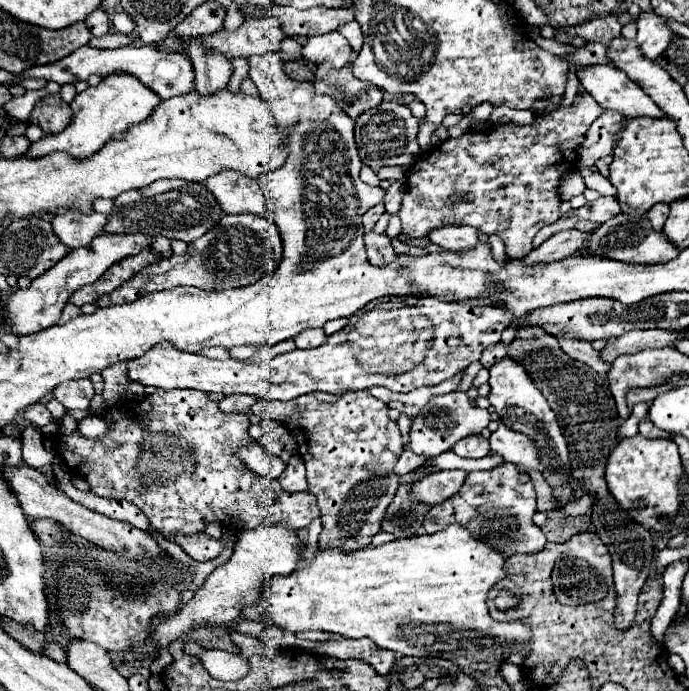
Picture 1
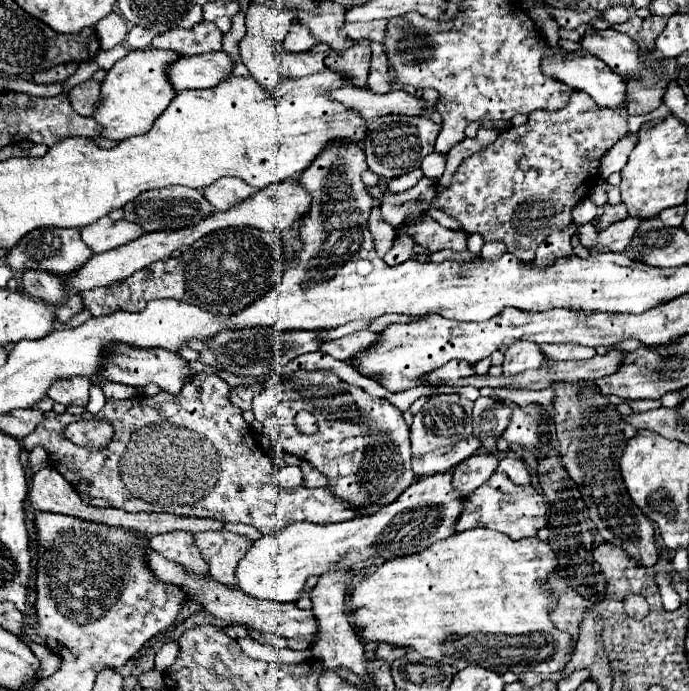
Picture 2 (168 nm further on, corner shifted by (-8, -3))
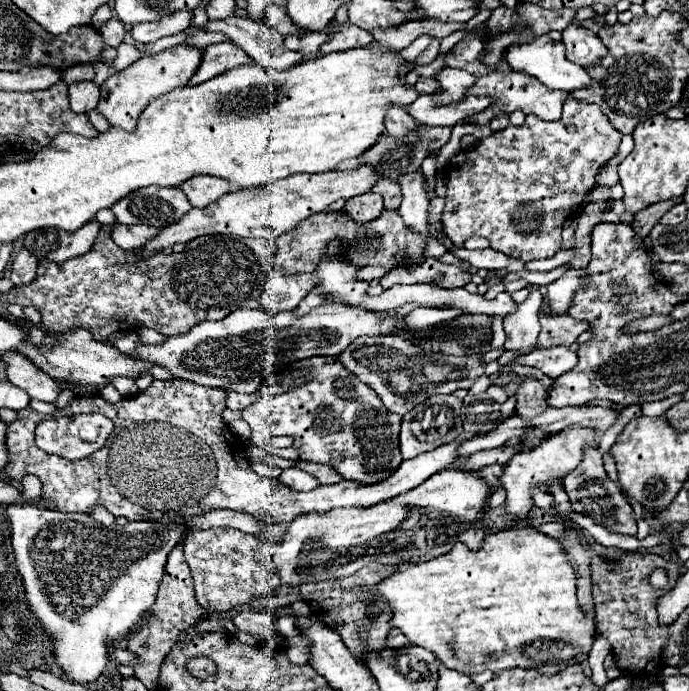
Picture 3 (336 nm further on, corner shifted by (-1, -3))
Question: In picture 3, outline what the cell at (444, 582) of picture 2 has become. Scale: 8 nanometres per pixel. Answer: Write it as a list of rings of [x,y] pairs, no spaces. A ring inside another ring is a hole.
[[[535,527],[487,535],[483,549],[475,553],[457,543],[449,555],[393,573],[379,583],[379,591],[393,607],[393,627],[399,627],[413,645],[433,651],[449,669],[469,675],[485,669],[495,673],[515,665],[553,675],[569,665],[583,663],[595,641],[595,621],[583,613],[577,601],[577,575],[565,547]]]

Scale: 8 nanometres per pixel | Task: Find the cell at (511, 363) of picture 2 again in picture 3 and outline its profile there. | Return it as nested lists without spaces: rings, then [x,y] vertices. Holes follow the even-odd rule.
[[[533,289],[529,297],[521,305],[517,305],[517,311],[503,319],[503,327],[507,333],[505,349],[519,351],[521,355],[535,349],[537,335],[541,331],[541,325],[539,325],[541,301],[543,301],[541,293]]]

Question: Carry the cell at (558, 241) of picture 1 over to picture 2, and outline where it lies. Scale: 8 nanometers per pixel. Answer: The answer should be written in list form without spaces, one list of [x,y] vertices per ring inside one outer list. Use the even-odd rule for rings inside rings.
[[[626,217],[622,221],[608,225],[606,229],[598,231],[598,245],[590,247],[590,251],[596,251],[596,247],[606,247],[610,251],[624,251],[638,225],[640,225],[640,219],[636,217]]]

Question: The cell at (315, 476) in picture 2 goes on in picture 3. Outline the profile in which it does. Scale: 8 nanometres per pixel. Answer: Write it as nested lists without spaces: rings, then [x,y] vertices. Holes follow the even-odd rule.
[[[299,461],[297,463],[299,469],[311,473],[313,477],[317,477],[323,485],[331,485],[331,483],[339,483],[343,481],[343,477],[331,467],[331,465],[323,465],[323,463],[313,463],[313,461]]]

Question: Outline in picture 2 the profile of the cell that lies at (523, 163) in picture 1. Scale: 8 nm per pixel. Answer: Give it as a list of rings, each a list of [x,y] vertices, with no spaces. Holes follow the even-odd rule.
[[[576,91],[576,93],[572,95],[568,107],[564,107],[564,109],[560,109],[560,111],[534,111],[534,113],[530,113],[530,117],[528,117],[528,121],[526,121],[524,125],[520,125],[520,127],[510,127],[508,131],[500,131],[500,133],[498,133],[498,139],[496,139],[492,145],[488,145],[486,149],[482,149],[482,151],[470,155],[468,159],[464,159],[462,165],[460,165],[460,167],[456,169],[456,173],[452,175],[450,185],[448,185],[448,187],[438,187],[434,203],[436,203],[444,213],[448,213],[448,215],[454,217],[456,221],[460,221],[466,233],[482,233],[486,241],[490,241],[490,239],[504,241],[506,247],[510,249],[510,253],[518,255],[518,259],[530,261],[532,255],[534,255],[534,251],[536,251],[536,247],[538,247],[554,229],[566,227],[566,225],[572,221],[572,217],[570,217],[572,207],[574,207],[578,201],[582,201],[582,199],[590,193],[590,183],[594,183],[594,181],[598,179],[600,157],[602,157],[614,143],[618,143],[622,137],[626,137],[626,133],[628,133],[626,117],[628,117],[626,111],[608,111],[606,107],[596,107],[596,103],[592,103],[592,97],[590,97],[590,95],[584,95],[584,91]]]

